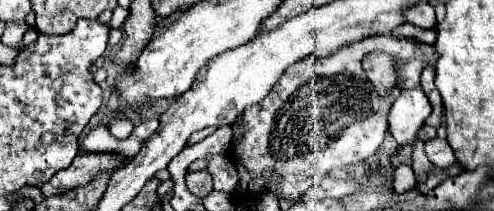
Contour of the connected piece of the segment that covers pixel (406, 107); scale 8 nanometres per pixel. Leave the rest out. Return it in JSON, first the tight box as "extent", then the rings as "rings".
{"extent":[388,87,432,145],"rings":[[[420,87],[404,89],[388,115],[388,131],[398,145],[406,145],[430,117],[432,107]]]}

